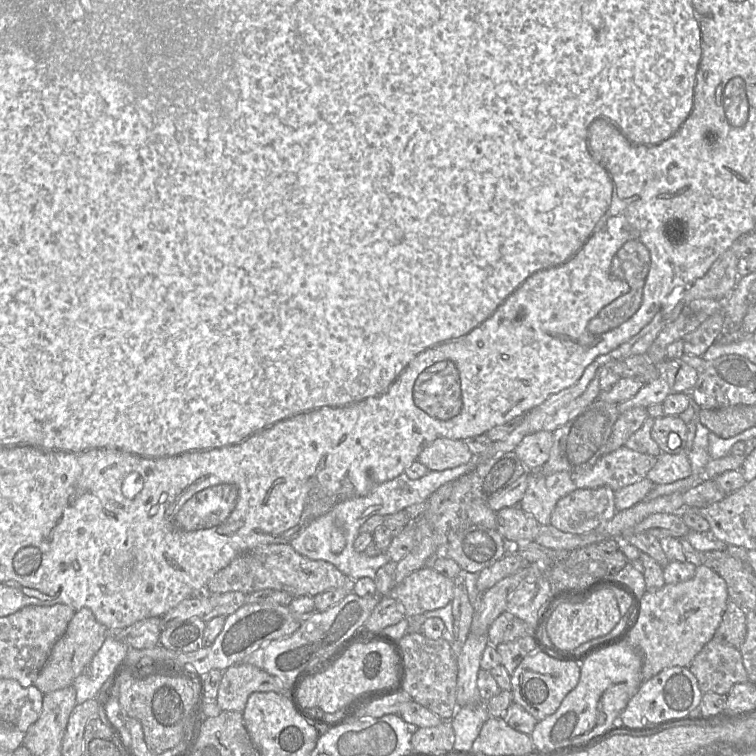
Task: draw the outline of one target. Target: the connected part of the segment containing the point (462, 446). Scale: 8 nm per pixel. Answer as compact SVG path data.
M440 437L421 451L417 461L430 471L443 471L467 464L474 458L464 441Z

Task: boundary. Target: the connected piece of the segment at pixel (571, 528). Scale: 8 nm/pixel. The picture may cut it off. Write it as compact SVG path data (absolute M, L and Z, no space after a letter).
M606 486L577 488L556 503L549 525L571 534L592 532L615 515L614 500L614 490Z

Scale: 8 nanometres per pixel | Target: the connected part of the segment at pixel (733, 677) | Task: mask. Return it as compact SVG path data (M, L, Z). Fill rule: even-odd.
M711 639L689 666L702 693L727 695L737 683L749 681L739 649Z

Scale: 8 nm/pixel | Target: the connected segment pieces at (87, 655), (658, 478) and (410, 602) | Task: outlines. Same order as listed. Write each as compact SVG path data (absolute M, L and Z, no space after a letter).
M83 607L75 611L65 633L52 647L46 663L34 681L34 685L43 695L73 685L75 678L87 669L107 636L108 629L97 621L89 608Z
M661 452L656 458L654 467L646 477L655 485L670 484L687 478L693 473L686 452L679 454Z
M427 565L396 584L392 595L401 605L404 616L413 617L451 603L455 585L456 580L438 573Z

